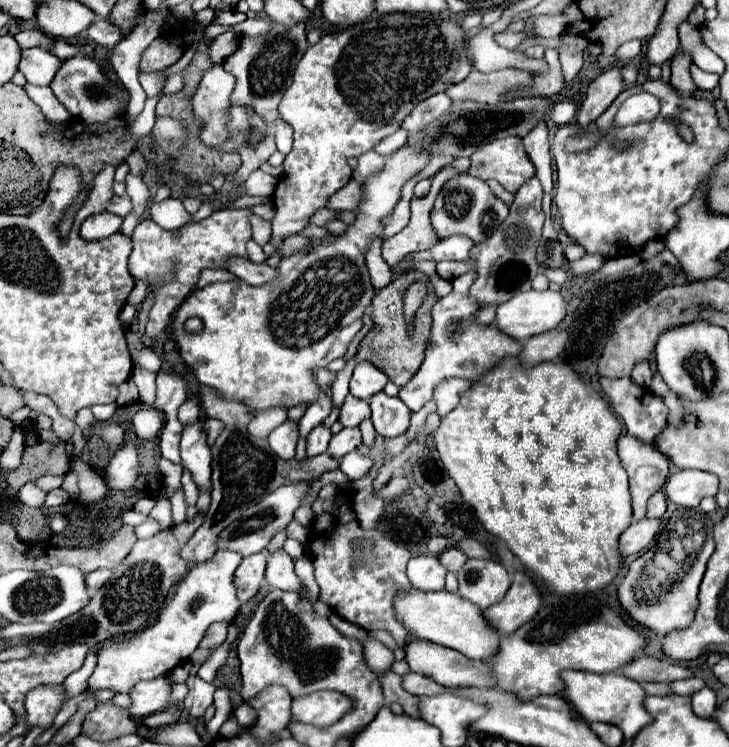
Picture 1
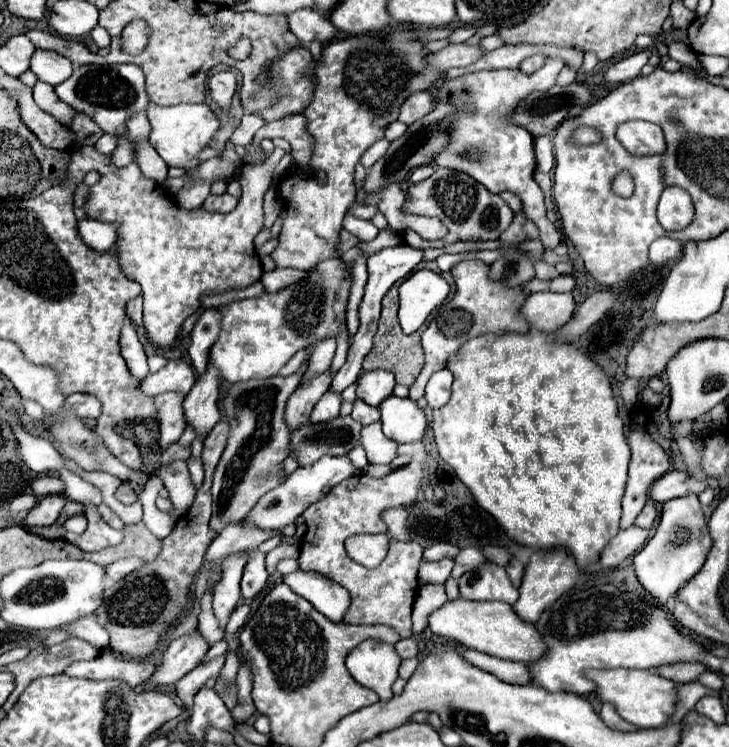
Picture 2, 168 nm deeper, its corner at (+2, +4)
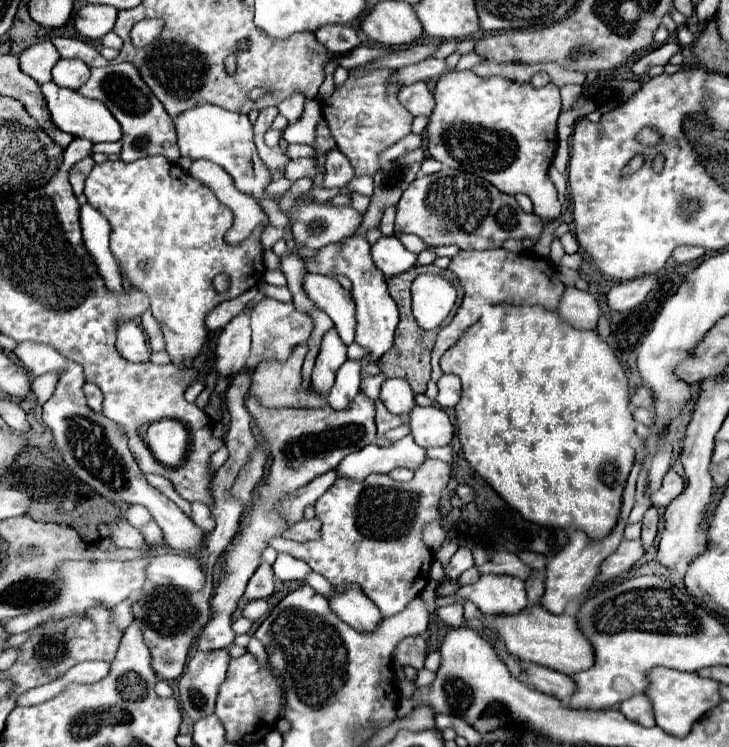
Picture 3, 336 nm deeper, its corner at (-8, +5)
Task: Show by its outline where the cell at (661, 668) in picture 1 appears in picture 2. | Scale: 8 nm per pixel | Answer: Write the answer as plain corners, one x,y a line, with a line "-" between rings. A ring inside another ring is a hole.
682,662
682,664
672,664
666,668
658,668
660,676
666,676
678,684
686,684
686,682
694,682
700,678
700,674
704,674
708,668
704,664
698,662

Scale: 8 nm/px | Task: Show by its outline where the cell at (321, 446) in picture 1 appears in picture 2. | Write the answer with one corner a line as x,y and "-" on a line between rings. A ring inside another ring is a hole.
328,390
328,392
320,398
320,402
314,406
310,420
312,420
312,422
332,420
334,416
340,414
340,404
342,404
342,396
340,396
338,392

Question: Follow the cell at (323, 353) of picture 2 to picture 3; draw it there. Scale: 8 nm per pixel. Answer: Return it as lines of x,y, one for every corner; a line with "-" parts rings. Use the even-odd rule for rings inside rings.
306,273
302,285
306,295
316,303
316,307
320,307
330,315
342,343
352,345
354,327
356,327
352,295
346,289
342,289
342,285
334,277
326,277
326,275

